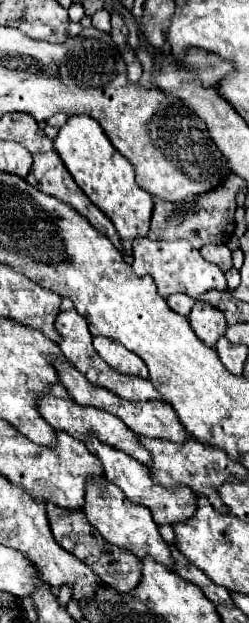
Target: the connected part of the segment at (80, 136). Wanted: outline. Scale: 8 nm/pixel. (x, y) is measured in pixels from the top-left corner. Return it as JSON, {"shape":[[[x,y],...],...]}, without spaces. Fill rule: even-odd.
{"shape":[[[88,115],[70,117],[66,125],[60,127],[58,137],[54,139],[54,147],[60,153],[66,169],[70,171],[78,187],[114,223],[122,241],[122,249],[126,255],[130,255],[132,241],[136,237],[146,237],[150,229],[150,217],[154,205],[152,195],[136,185],[132,163],[114,149],[114,145],[98,125],[98,121],[94,121]]]}

